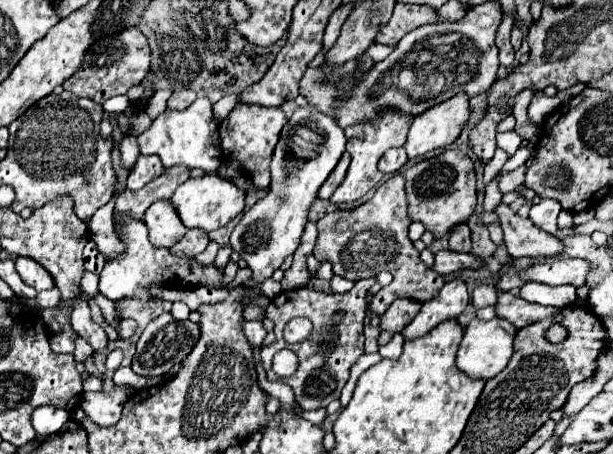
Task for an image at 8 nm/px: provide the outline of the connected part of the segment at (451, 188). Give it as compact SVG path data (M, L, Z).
M450 148L438 158L422 160L400 174L406 178L410 218L422 222L434 238L442 238L448 228L468 220L476 208L476 172L472 160L458 148Z

